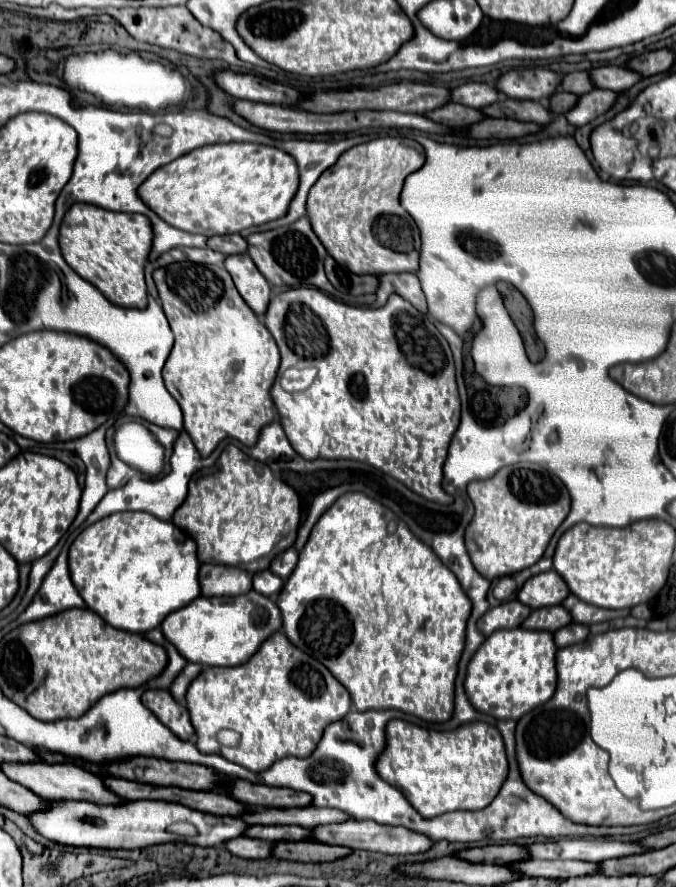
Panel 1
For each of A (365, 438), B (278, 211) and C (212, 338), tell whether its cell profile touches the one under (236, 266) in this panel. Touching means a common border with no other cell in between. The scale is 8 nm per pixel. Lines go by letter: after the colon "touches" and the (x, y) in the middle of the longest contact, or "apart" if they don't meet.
A: touches (268, 304)
B: apart
C: touches (241, 296)

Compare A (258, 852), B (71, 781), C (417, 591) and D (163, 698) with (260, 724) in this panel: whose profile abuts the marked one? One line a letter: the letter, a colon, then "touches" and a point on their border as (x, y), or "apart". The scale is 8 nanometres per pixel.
A: apart
B: apart
C: touches (322, 664)
D: touches (190, 721)

